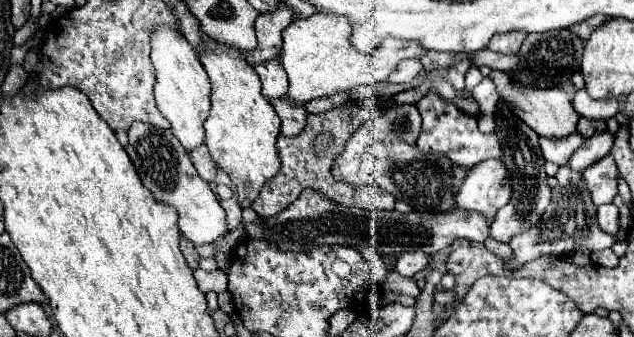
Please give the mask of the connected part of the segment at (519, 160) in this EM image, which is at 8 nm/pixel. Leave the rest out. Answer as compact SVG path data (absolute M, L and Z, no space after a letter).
M499 101L497 111L495 111L495 135L501 141L503 149L503 163L509 171L511 185L513 185L513 195L509 203L497 211L495 221L491 223L491 237L507 243L509 237L523 233L523 229L531 229L551 203L551 187L547 185L547 175L545 175L545 159L539 147L539 135L533 133L531 127L525 125L525 121L517 121L517 115L511 113L509 103Z

